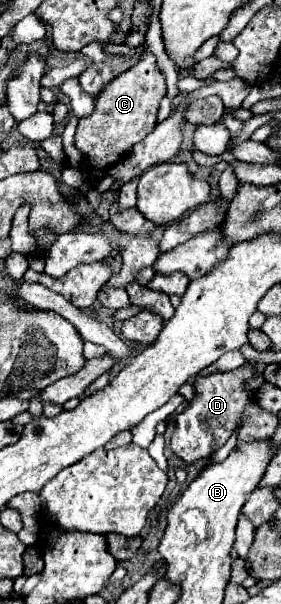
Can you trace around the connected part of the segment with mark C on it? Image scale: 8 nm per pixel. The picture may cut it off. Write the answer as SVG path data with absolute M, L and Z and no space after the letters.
M144 55L134 67L130 67L128 71L120 73L118 77L114 77L96 97L94 101L94 111L90 117L80 117L78 121L78 129L74 135L74 145L78 147L78 151L82 153L82 157L86 159L86 165L90 171L94 171L94 179L102 177L102 171L106 171L108 167L116 165L138 141L142 141L148 133L152 133L152 129L156 127L156 115L158 115L158 105L160 99L166 95L166 81L164 75L158 71L156 67L156 57L154 55Z

